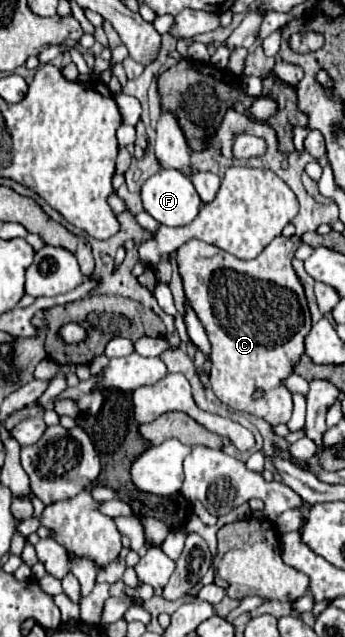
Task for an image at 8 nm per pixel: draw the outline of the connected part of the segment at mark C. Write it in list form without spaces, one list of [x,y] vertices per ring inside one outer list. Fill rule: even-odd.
[[[278,235],[252,261],[242,261],[242,259],[218,249],[216,245],[204,243],[200,239],[190,239],[176,251],[186,301],[194,309],[200,323],[204,325],[206,335],[212,345],[210,383],[212,383],[214,395],[222,403],[232,407],[234,411],[244,411],[254,417],[262,417],[270,425],[290,421],[292,393],[286,387],[282,387],[282,379],[292,373],[294,363],[304,353],[304,337],[308,335],[308,329],[312,325],[304,289],[302,289],[296,273],[292,271],[292,255],[298,249],[298,245],[300,245],[300,237]],[[228,271],[230,271],[230,319],[228,319],[228,289],[226,289]],[[256,387],[264,389],[262,399],[252,399],[252,391]]]

